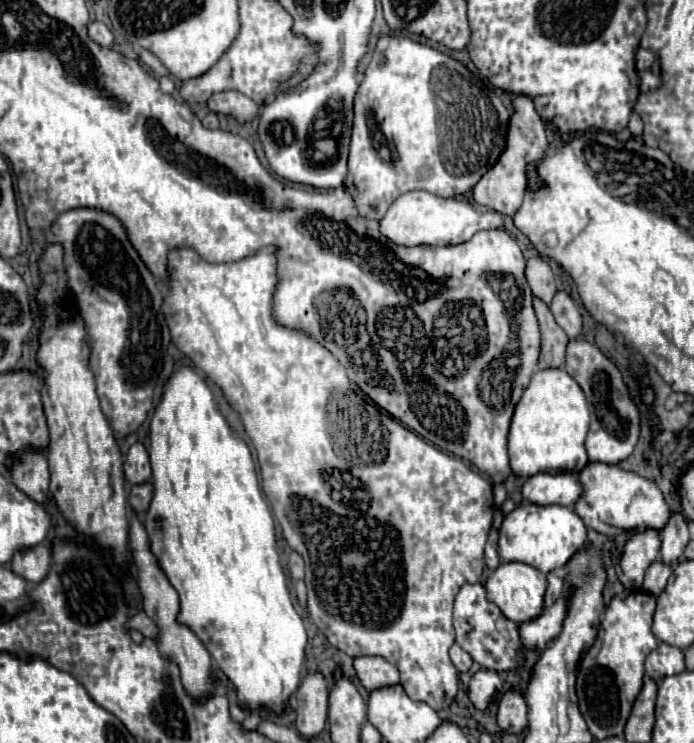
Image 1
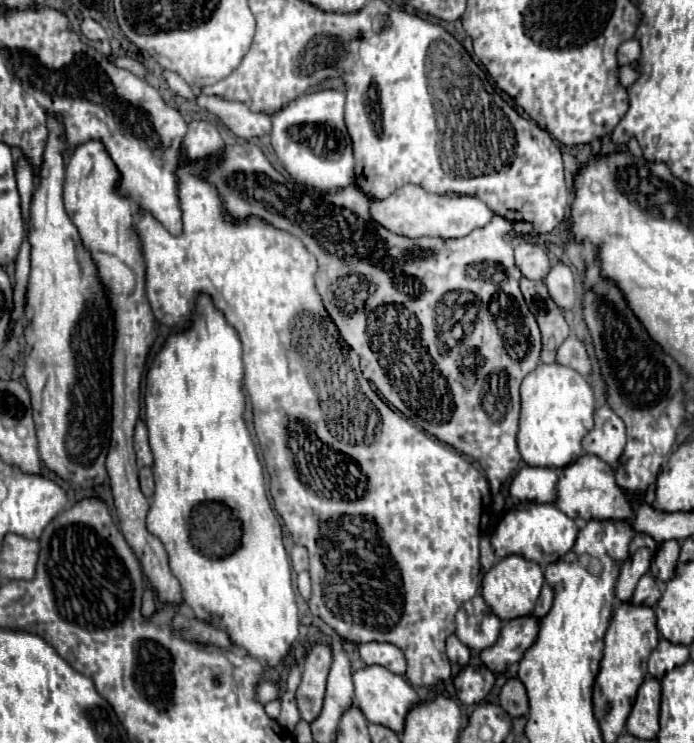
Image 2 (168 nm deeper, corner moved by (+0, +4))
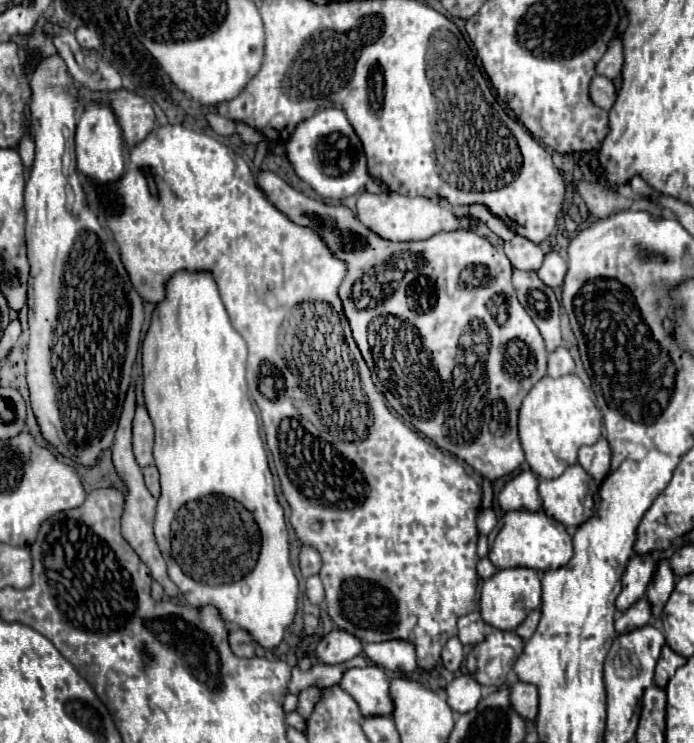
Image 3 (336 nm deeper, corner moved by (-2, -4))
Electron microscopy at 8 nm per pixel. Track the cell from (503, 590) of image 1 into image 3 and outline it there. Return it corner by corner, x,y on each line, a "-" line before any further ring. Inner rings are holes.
504,568
488,578
480,592
480,612
484,622
498,630
516,630
524,618
540,608
542,604
542,586
534,568

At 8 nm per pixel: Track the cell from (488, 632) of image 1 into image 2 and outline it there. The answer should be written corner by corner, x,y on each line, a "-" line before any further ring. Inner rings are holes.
482,596
464,602
456,612
456,636
468,648
480,652
492,646
500,634
502,622
492,614

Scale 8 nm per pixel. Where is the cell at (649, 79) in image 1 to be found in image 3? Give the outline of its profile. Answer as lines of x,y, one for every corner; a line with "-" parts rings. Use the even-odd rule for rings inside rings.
596,76
592,80
590,94
592,94
592,100
604,110
610,110
614,106
614,102
616,102
616,86
604,76

